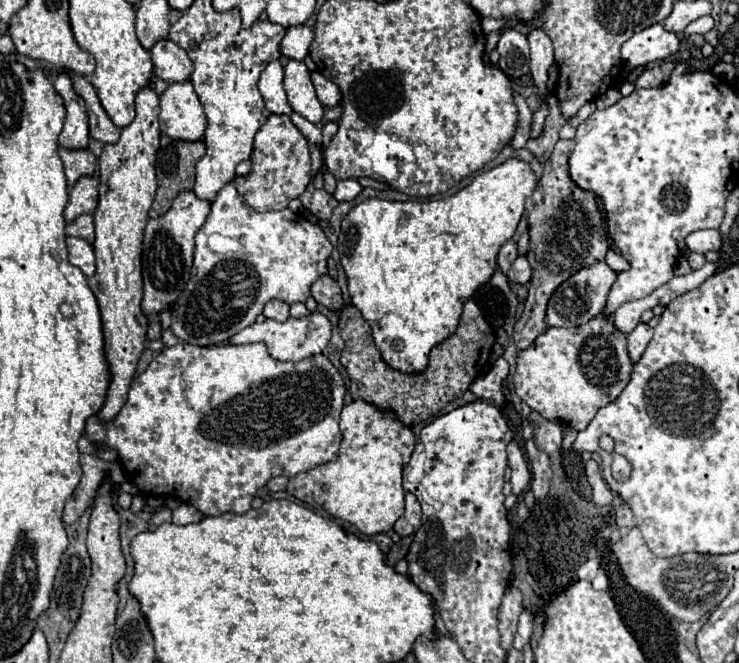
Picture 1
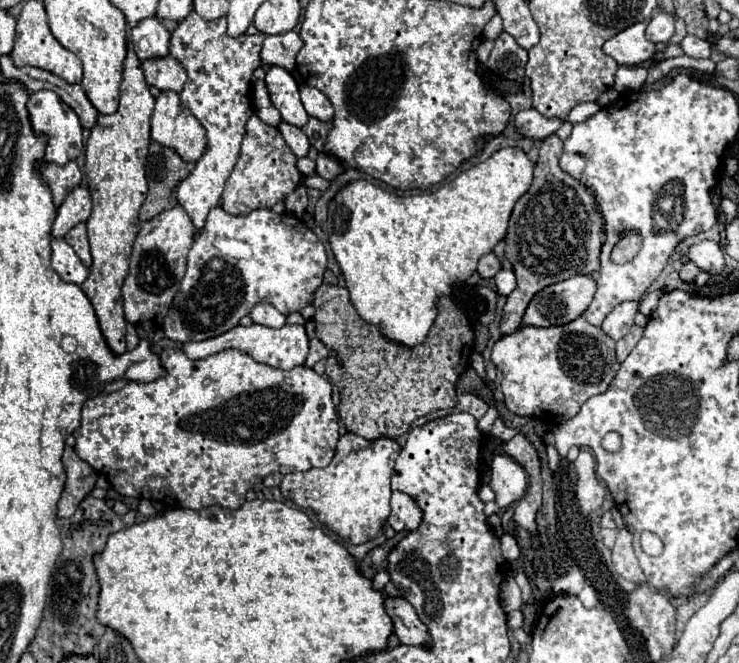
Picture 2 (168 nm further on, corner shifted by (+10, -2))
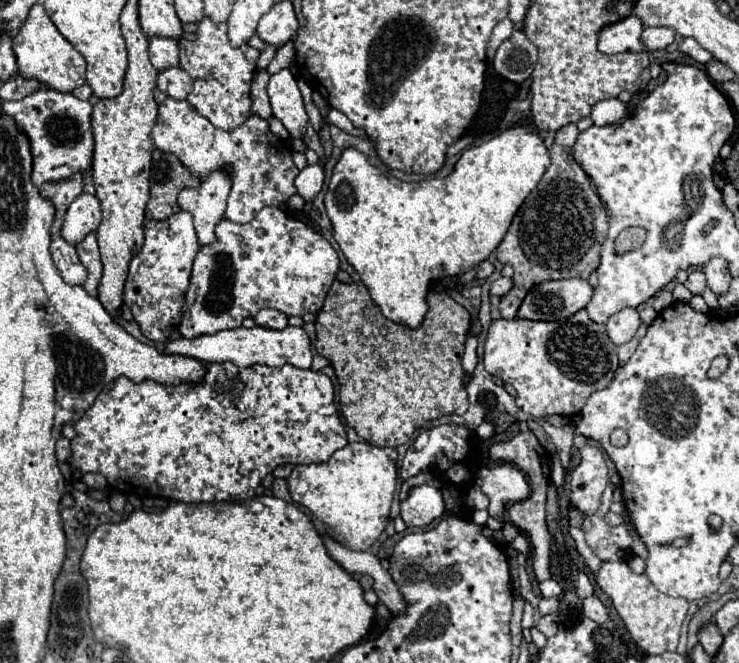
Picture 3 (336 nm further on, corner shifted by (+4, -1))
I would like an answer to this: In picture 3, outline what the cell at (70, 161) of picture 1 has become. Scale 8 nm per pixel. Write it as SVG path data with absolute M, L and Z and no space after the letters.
M76 173L70 179L62 179L62 181L52 181L52 183L44 183L40 187L40 193L48 199L52 199L52 203L56 205L56 217L54 217L54 225L52 225L52 237L60 235L60 227L64 221L64 213L70 207L70 203L82 193L82 173Z

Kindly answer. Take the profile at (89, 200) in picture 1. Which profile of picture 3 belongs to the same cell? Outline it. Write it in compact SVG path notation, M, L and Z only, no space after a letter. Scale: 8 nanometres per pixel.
M82 193L72 201L72 205L66 211L66 219L62 225L62 237L70 245L76 245L90 231L96 231L96 227L100 225L100 219L102 219L102 213L100 213L98 197L90 193Z

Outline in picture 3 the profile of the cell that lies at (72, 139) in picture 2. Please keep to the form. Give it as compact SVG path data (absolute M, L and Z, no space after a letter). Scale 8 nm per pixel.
M40 89L20 101L4 101L2 111L16 119L16 123L28 133L32 155L34 155L34 171L32 183L40 187L44 181L60 181L68 179L78 171L90 169L92 165L92 105L88 101L76 99L72 93L60 93L54 89Z

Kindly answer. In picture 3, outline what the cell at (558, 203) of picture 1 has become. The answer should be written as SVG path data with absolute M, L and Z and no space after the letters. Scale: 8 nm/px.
M564 125L556 131L556 139L550 149L550 167L538 187L520 205L506 237L496 249L498 261L514 267L514 289L500 301L500 313L504 319L518 317L518 309L532 287L544 281L568 277L588 279L588 275L600 265L600 247L606 241L608 215L590 177L572 159L576 137L576 125Z

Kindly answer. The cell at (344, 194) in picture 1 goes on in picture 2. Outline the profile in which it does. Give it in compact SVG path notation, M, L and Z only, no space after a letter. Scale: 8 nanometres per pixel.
M314 172L314 174L304 176L304 186L306 186L306 188L316 188L316 190L326 190L326 188L328 188L328 180L324 180L322 176L318 176L318 174Z

